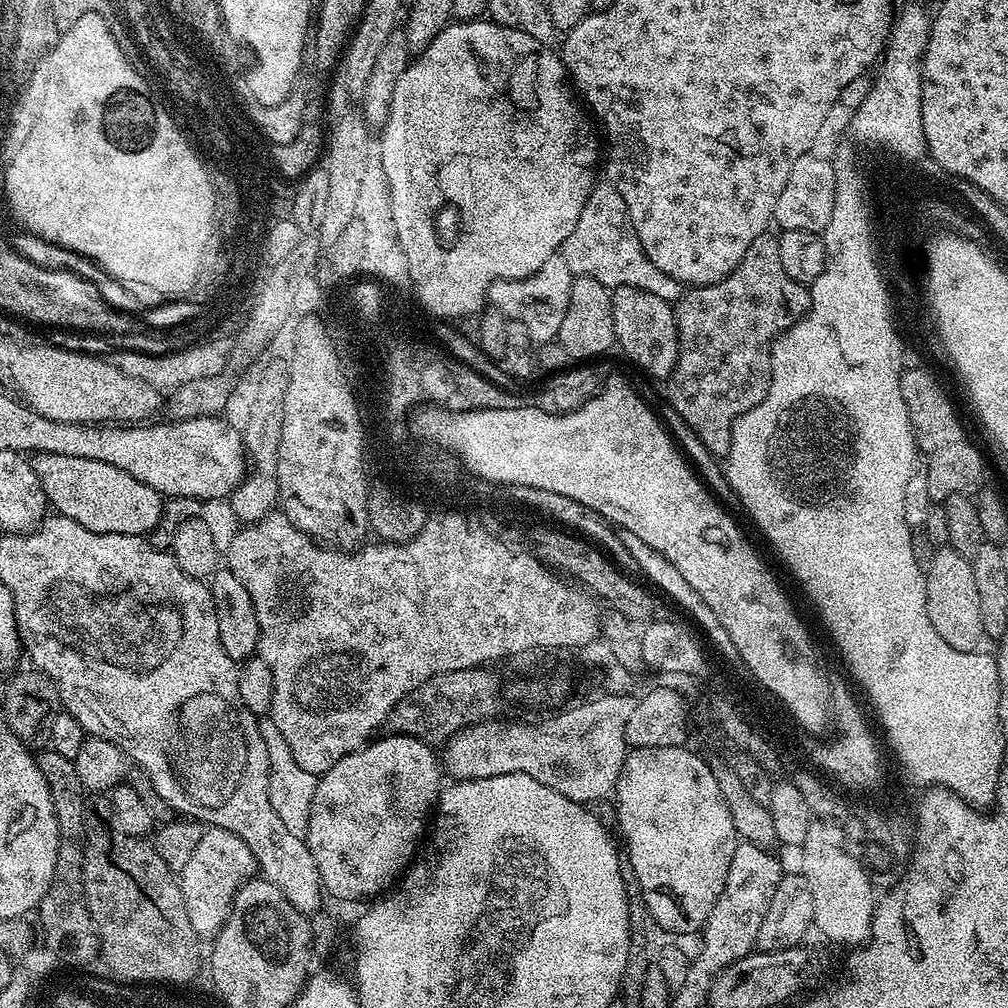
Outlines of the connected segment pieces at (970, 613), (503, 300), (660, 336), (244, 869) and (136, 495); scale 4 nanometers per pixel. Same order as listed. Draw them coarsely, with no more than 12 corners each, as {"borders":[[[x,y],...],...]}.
{"borders":[[[941,547],[926,571],[930,626],[954,650],[984,636],[971,559]],[[557,254],[526,278],[494,281],[491,307],[537,345],[559,337],[573,279]],[[611,291],[617,347],[667,379],[679,341],[673,305],[649,291]],[[204,831],[178,874],[197,936],[215,937],[256,871],[238,834]],[[35,453],[49,505],[86,530],[143,537],[160,493],[94,458]]]}

